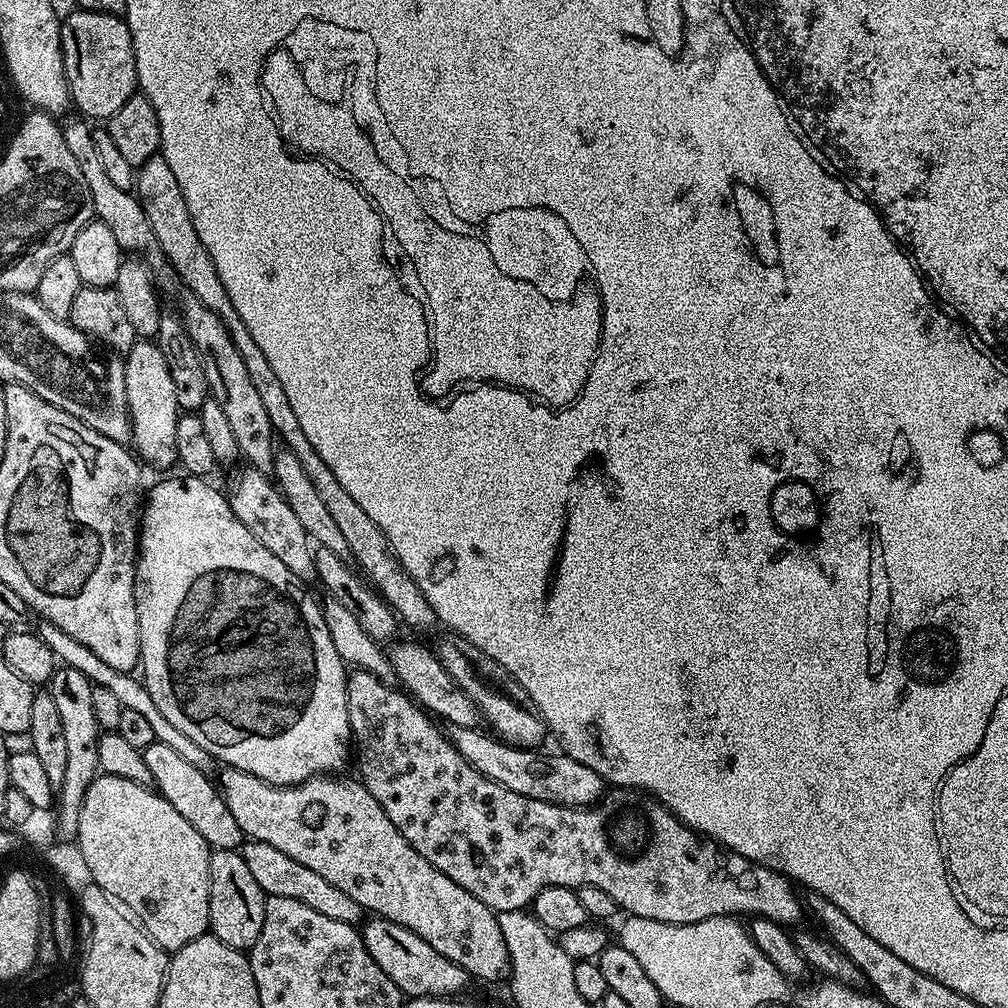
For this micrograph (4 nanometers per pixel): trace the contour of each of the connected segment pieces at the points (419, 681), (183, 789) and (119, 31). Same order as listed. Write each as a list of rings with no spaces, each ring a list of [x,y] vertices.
[[[393,639],[387,645],[386,651],[395,679],[397,681],[400,679],[398,682],[403,691],[407,692],[425,712],[439,718],[445,725],[452,728],[477,727],[482,720],[480,710],[470,699],[466,690],[458,686],[458,682],[454,682],[450,674],[446,674],[435,651],[429,645],[427,648],[424,644],[415,644],[412,640],[400,639]]]
[[[154,743],[143,749],[143,753],[155,791],[166,798],[166,802],[170,802],[170,806],[174,806],[174,810],[178,810],[178,814],[198,830],[198,834],[202,834],[209,849],[236,850],[245,843],[244,831],[238,826],[234,814],[230,814],[230,806],[226,806],[217,785],[208,781],[207,771],[192,765],[168,745]]]
[[[75,10],[63,17],[60,26],[60,45],[64,55],[64,73],[68,79],[68,95],[74,108],[81,117],[89,121],[107,122],[111,116],[118,114],[119,108],[127,102],[138,88],[138,62],[134,58],[132,35],[128,29],[127,19],[114,14],[86,12]]]

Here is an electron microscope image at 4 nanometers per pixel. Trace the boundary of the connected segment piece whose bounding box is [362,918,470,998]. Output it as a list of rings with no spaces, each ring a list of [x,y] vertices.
[[[368,918],[363,921],[362,935],[370,958],[374,958],[378,966],[382,966],[382,974],[386,974],[386,978],[390,978],[390,982],[394,982],[394,986],[398,986],[398,990],[405,997],[456,998],[470,983],[470,977],[465,968],[458,966],[450,958],[438,954],[438,950],[434,950],[430,942],[421,940],[418,934],[406,930],[406,926],[398,926],[389,920]]]

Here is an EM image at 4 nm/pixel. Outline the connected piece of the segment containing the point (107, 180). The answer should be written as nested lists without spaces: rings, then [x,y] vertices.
[[[84,118],[75,119],[63,121],[62,127],[66,138],[66,147],[70,150],[70,154],[74,154],[74,162],[78,162],[78,170],[82,170],[82,178],[86,178],[86,186],[90,186],[92,211],[95,219],[110,226],[114,239],[118,241],[118,246],[125,253],[142,254],[143,259],[154,269],[155,279],[161,285],[172,283],[175,285],[178,277],[173,272],[172,265],[165,261],[164,256],[157,248],[154,230],[150,230],[150,222],[142,210],[139,199],[132,192],[114,186],[113,180],[102,167],[102,158],[98,158],[98,146],[92,137],[93,129],[90,127],[89,121]]]

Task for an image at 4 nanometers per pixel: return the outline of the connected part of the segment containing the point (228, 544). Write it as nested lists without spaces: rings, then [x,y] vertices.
[[[179,474],[180,476],[172,476],[169,480],[160,480],[152,488],[152,493],[147,493],[146,503],[142,508],[142,519],[138,529],[138,555],[136,557],[136,609],[138,610],[138,630],[140,631],[140,664],[144,668],[142,681],[146,691],[153,698],[154,705],[162,714],[162,718],[166,718],[170,722],[170,726],[180,730],[182,734],[186,734],[190,741],[196,742],[202,750],[209,753],[213,761],[221,760],[221,765],[237,768],[246,774],[254,774],[258,778],[262,778],[267,784],[277,786],[287,786],[290,784],[300,784],[304,780],[310,779],[312,776],[321,774],[336,774],[344,763],[350,760],[350,741],[352,740],[352,731],[350,730],[350,718],[348,717],[348,707],[346,706],[346,686],[348,685],[348,672],[344,660],[338,654],[338,650],[334,650],[334,638],[330,638],[330,630],[324,621],[324,609],[316,600],[307,592],[305,585],[294,574],[290,574],[290,570],[286,570],[286,566],[278,558],[274,558],[274,554],[270,554],[270,550],[266,550],[266,546],[262,546],[262,542],[258,542],[258,538],[254,538],[254,534],[250,534],[250,530],[246,530],[246,526],[242,526],[242,522],[238,522],[238,518],[234,514],[232,507],[228,505],[227,495],[222,491],[219,492],[214,485],[208,484],[207,479],[198,476],[189,476],[187,474]]]

